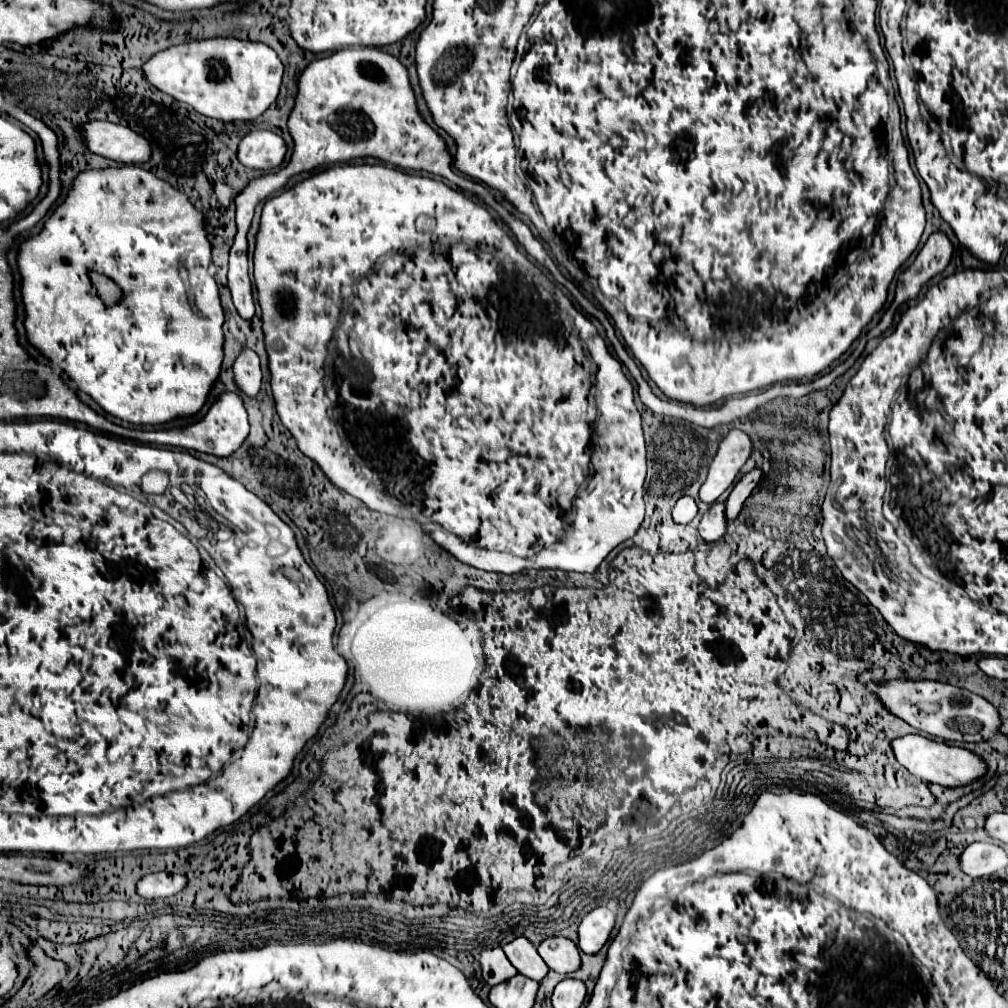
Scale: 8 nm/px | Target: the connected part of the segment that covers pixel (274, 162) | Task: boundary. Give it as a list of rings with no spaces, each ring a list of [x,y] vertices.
[[[251,131],[239,141],[237,159],[251,169],[271,171],[285,159],[285,141],[271,131]]]

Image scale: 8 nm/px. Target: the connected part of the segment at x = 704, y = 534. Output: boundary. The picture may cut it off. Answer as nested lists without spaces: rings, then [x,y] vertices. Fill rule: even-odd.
[[[713,503],[709,507],[709,511],[701,517],[699,523],[699,535],[703,541],[713,543],[717,539],[721,539],[727,533],[727,521],[725,521],[725,505],[723,503]]]

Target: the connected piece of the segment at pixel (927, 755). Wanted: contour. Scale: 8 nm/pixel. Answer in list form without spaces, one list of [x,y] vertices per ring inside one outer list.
[[[905,735],[905,737],[893,739],[891,749],[893,749],[897,761],[911,775],[915,775],[927,783],[937,783],[943,787],[959,787],[959,785],[967,785],[985,775],[985,763],[979,755],[975,755],[967,749],[961,749],[961,747],[947,745],[943,741],[927,739],[923,735]]]

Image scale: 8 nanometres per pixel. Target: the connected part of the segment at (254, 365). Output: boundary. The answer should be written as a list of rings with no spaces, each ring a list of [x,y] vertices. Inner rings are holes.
[[[243,347],[239,357],[233,363],[233,381],[237,385],[237,391],[241,395],[247,397],[257,397],[259,389],[261,389],[261,367],[259,367],[259,355],[249,349]]]

